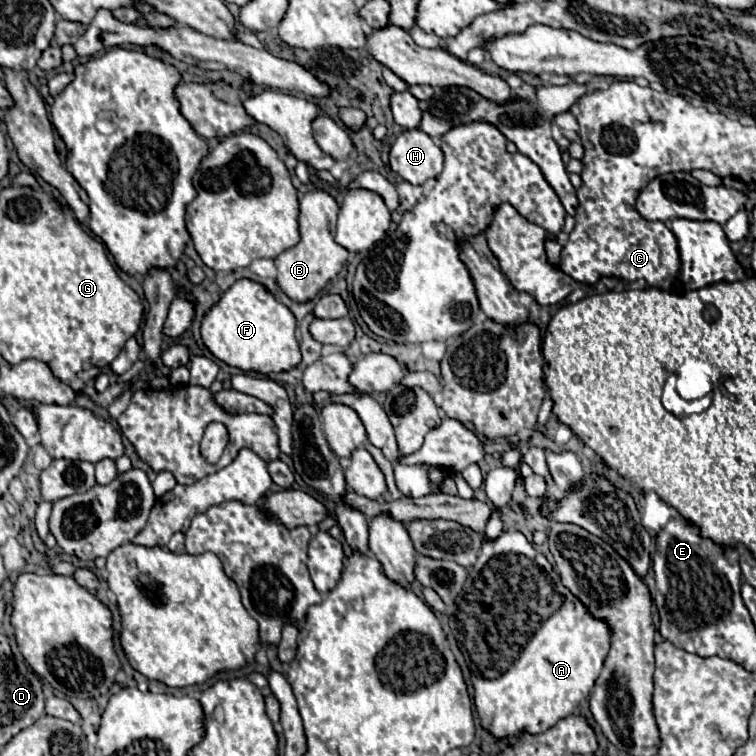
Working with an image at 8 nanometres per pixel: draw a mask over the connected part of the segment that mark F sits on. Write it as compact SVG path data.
M237 280L225 296L205 314L201 336L211 354L225 364L259 374L287 372L301 362L301 350L295 336L297 320L293 312L277 302L263 284L253 280Z

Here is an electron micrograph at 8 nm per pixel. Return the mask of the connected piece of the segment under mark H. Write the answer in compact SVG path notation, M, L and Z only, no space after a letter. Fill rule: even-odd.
M405 130L389 152L393 172L409 184L425 184L443 170L443 152L423 130Z

